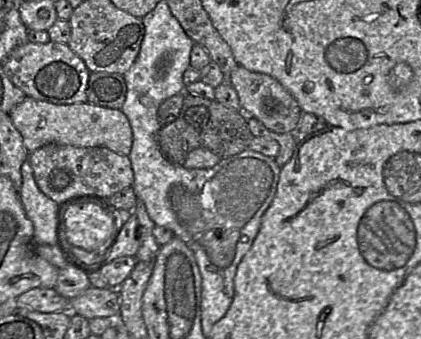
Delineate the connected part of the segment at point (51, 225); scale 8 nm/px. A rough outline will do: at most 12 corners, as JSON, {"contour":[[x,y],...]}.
{"contour":[[29,159],[19,195],[33,242],[60,241],[61,205],[39,189]]}

